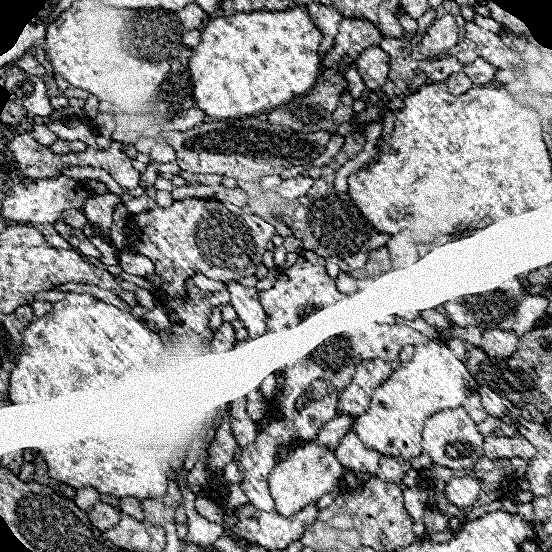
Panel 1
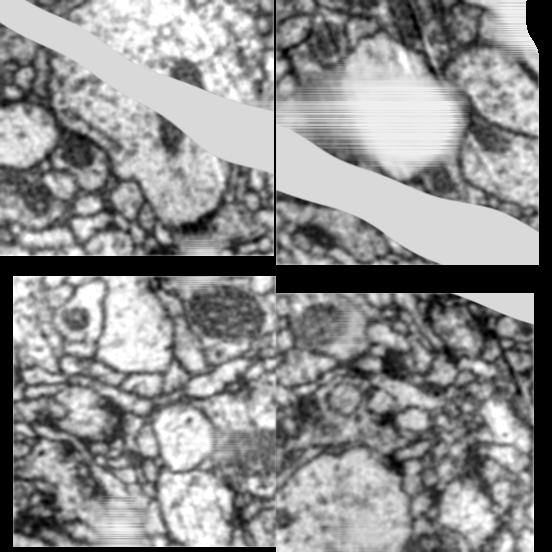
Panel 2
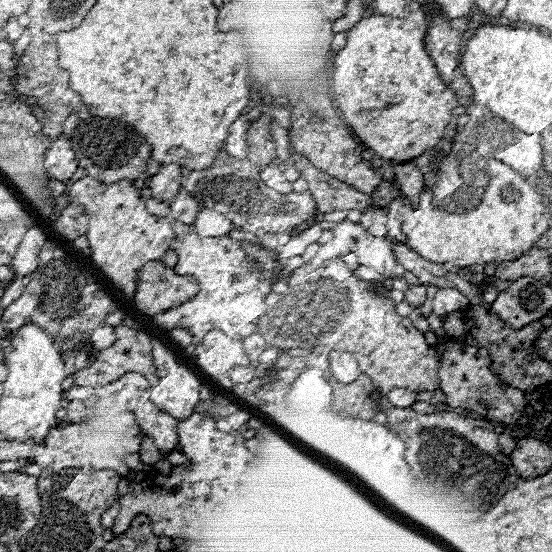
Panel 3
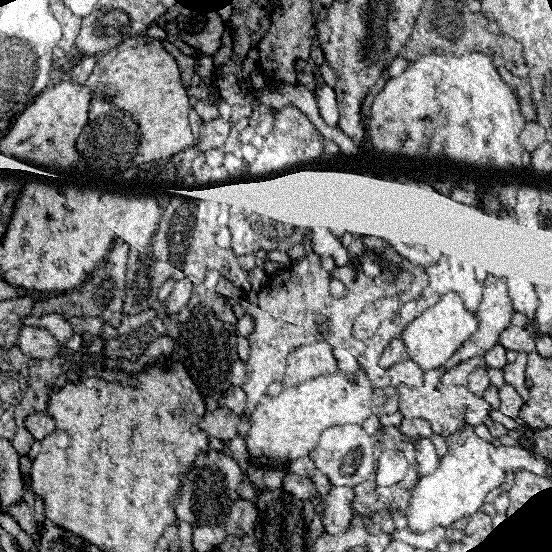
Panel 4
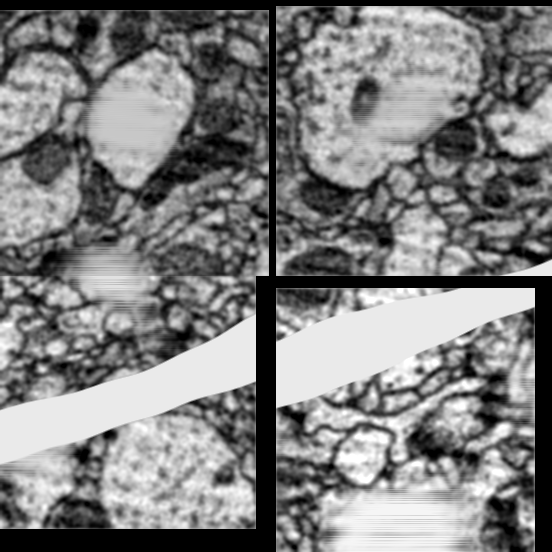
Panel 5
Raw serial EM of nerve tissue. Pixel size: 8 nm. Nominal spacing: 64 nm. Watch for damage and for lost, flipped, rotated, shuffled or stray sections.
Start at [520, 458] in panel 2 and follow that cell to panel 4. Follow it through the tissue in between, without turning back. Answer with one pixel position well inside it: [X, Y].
[359, 37]

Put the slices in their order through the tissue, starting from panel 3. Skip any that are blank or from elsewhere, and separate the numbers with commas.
3, 4, 1, 5, 2

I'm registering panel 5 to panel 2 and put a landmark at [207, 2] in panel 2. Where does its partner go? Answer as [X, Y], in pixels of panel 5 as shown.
[344, 27]

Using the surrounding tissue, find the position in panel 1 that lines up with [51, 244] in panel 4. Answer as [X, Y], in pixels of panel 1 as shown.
[280, 54]

